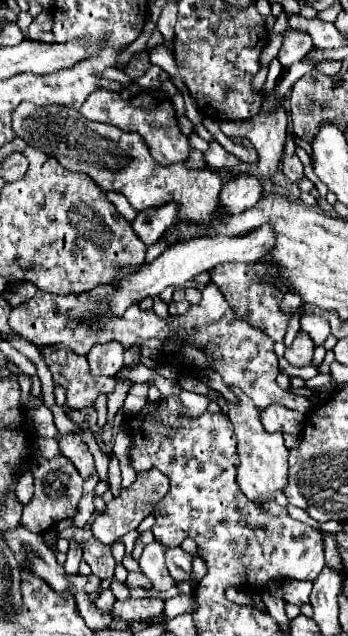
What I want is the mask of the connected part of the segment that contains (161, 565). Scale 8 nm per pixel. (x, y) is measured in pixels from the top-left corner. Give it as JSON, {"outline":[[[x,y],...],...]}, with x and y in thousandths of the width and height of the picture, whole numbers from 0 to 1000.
{"outline":[[[440,849],[434,855],[417,858],[399,881],[411,903],[434,912],[445,928],[486,928],[503,921],[503,912],[491,909],[474,890],[474,865],[480,865],[474,855],[463,855],[457,849]]]}

